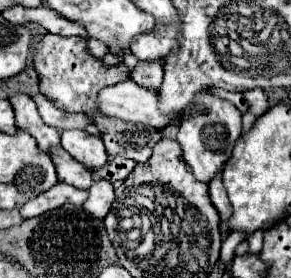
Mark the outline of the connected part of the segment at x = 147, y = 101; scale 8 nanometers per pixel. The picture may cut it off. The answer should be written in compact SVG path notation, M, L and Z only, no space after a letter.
M132 80L104 88L98 94L98 102L100 102L100 112L106 116L120 118L132 124L146 124L152 128L166 128L182 120L182 116L198 112L198 106L188 104L180 112L180 116L172 116L172 118L162 116L158 108L158 92L154 92L152 88L142 88Z

